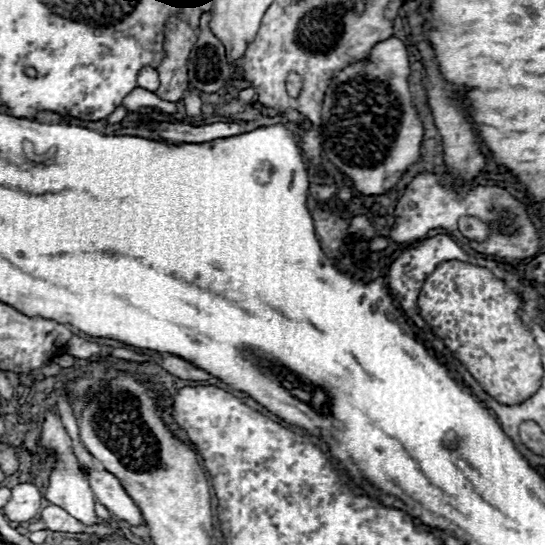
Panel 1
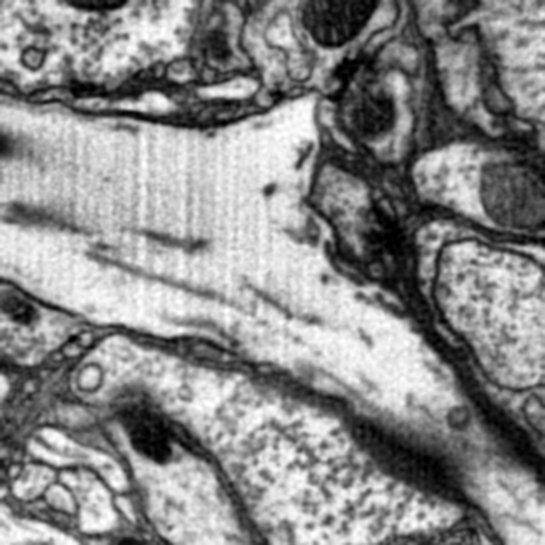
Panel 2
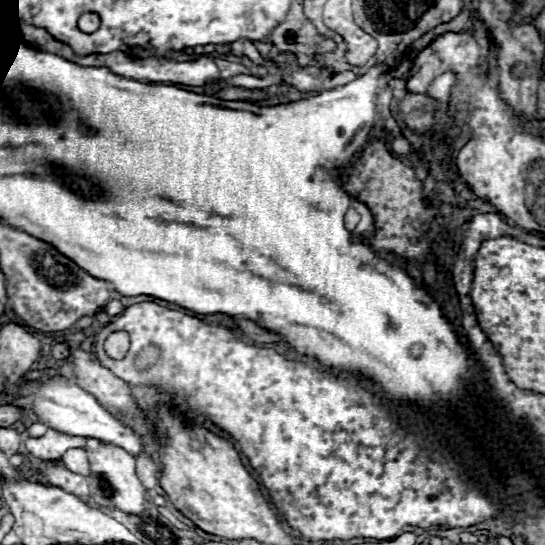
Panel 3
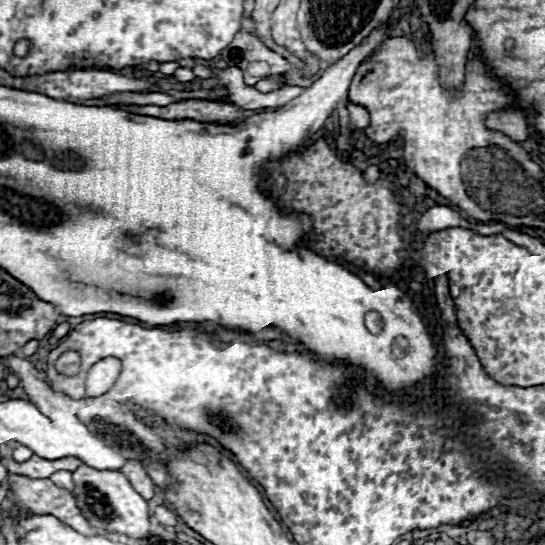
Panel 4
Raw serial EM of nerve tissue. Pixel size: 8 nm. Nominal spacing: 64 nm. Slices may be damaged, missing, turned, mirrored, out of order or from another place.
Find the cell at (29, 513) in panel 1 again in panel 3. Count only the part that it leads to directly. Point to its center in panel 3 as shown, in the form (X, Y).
(53, 446)

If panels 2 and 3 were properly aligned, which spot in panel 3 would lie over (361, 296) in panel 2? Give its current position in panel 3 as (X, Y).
(396, 286)

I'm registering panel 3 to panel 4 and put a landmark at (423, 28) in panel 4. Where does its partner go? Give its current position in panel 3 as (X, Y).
(493, 27)

